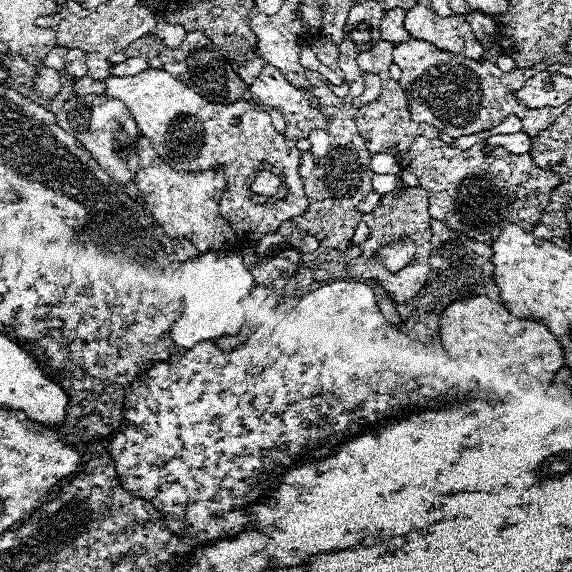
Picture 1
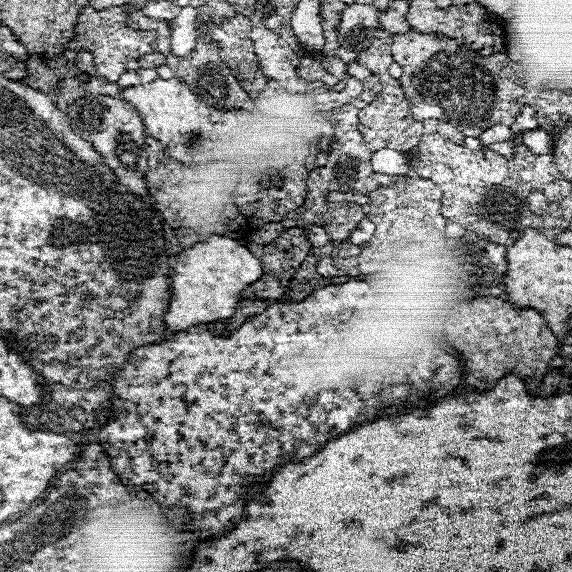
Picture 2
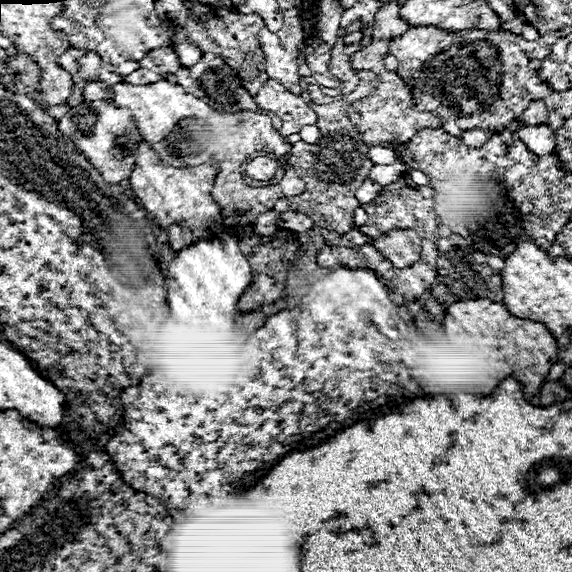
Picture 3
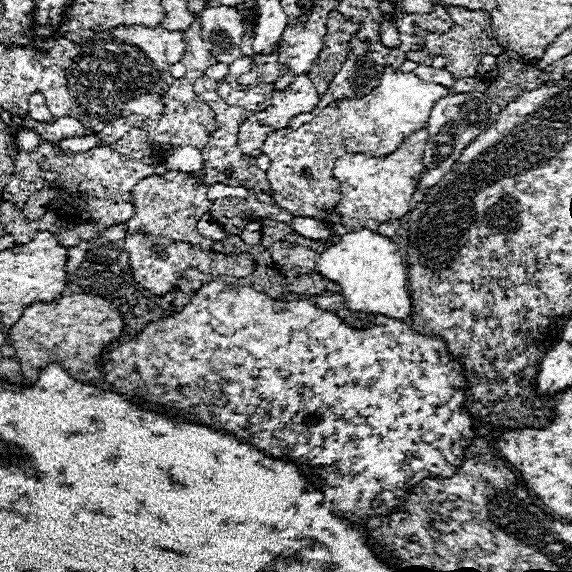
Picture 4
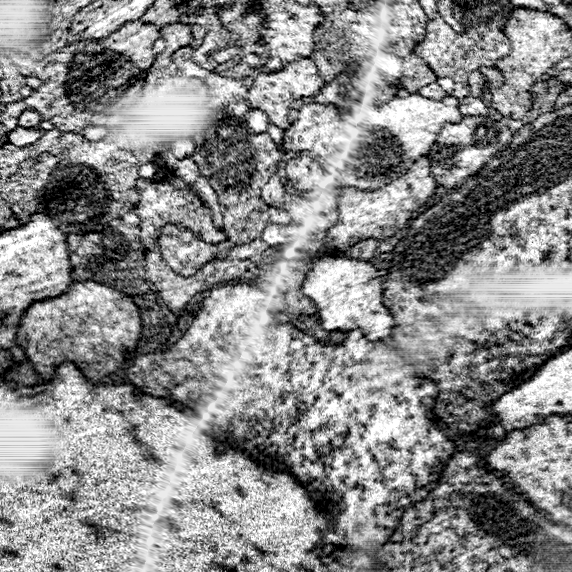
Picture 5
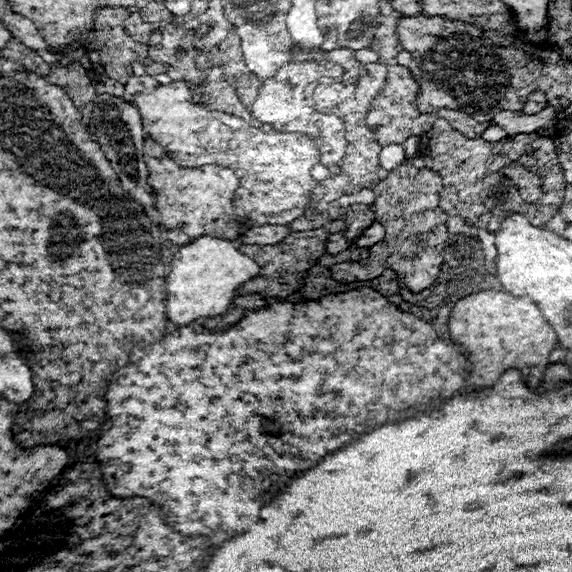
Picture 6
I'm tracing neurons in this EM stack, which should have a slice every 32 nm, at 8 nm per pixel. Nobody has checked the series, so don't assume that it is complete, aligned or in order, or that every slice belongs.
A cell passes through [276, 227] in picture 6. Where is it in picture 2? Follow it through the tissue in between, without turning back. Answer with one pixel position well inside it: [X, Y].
[269, 233]

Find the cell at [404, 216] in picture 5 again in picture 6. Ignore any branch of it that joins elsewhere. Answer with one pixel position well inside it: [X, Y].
[195, 200]

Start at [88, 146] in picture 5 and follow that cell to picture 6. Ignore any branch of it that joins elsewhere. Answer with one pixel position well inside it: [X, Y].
[471, 174]

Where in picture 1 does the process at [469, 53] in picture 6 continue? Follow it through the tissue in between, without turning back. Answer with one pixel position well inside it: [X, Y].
[465, 98]

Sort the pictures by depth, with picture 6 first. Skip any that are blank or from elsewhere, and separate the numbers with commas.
6, 4, 2, 1, 3, 5

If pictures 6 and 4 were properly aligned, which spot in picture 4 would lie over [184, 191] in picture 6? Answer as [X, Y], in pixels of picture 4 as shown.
[383, 179]

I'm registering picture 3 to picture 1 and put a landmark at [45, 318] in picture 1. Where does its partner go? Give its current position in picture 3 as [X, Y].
[29, 318]

